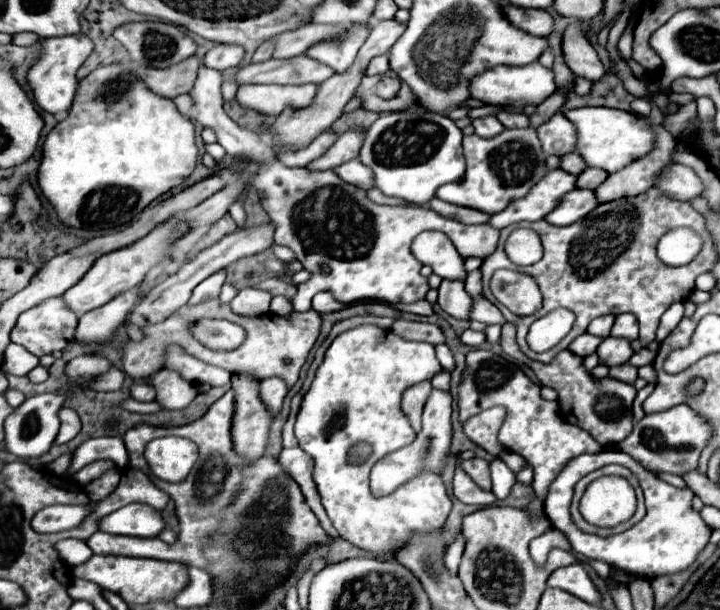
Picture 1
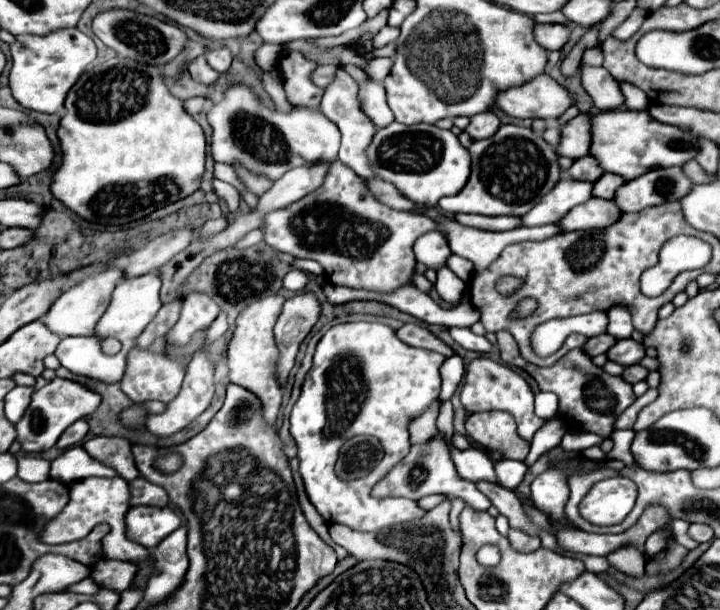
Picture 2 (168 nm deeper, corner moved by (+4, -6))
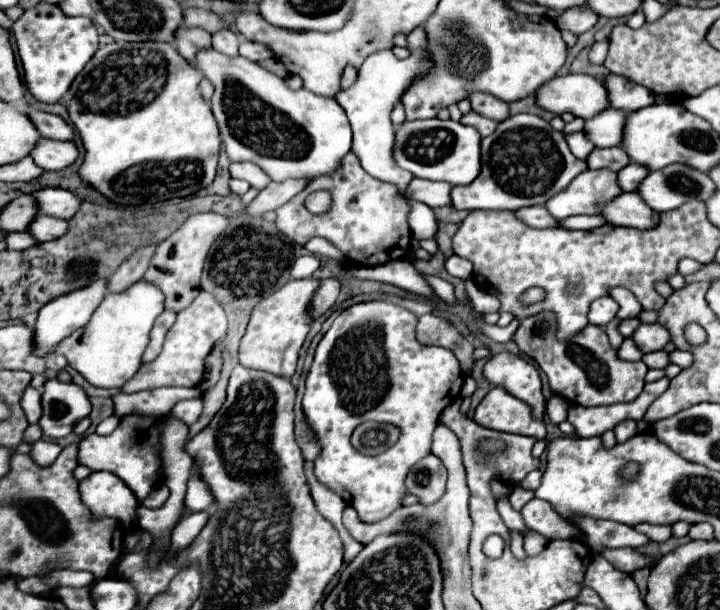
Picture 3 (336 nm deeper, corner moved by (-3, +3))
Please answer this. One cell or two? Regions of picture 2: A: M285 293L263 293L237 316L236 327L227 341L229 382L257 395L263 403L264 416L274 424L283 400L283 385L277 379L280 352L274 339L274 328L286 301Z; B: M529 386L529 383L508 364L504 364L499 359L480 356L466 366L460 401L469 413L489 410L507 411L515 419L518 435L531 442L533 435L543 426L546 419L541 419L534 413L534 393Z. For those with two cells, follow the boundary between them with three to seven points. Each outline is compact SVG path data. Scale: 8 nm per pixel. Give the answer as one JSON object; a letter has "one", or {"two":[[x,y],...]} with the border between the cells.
{"A":"one","B":"one"}

